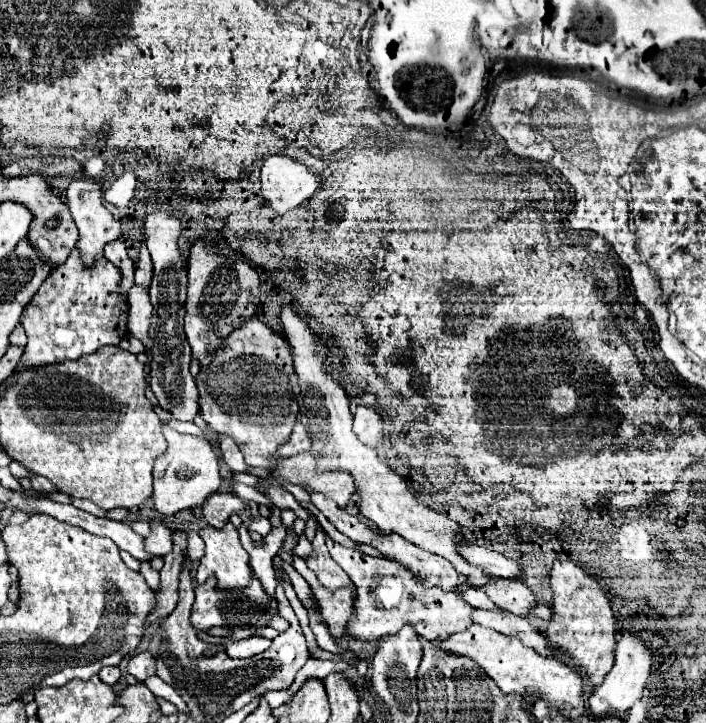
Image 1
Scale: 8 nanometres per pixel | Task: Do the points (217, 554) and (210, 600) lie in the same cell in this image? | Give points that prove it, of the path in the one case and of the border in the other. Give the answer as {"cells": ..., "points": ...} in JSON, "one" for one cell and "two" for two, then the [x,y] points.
{"cells":"two","points":[[195,584],[203,584],[206,580],[214,578],[215,589],[223,593],[240,593],[242,590],[245,590],[245,587],[249,586],[253,575]]}

